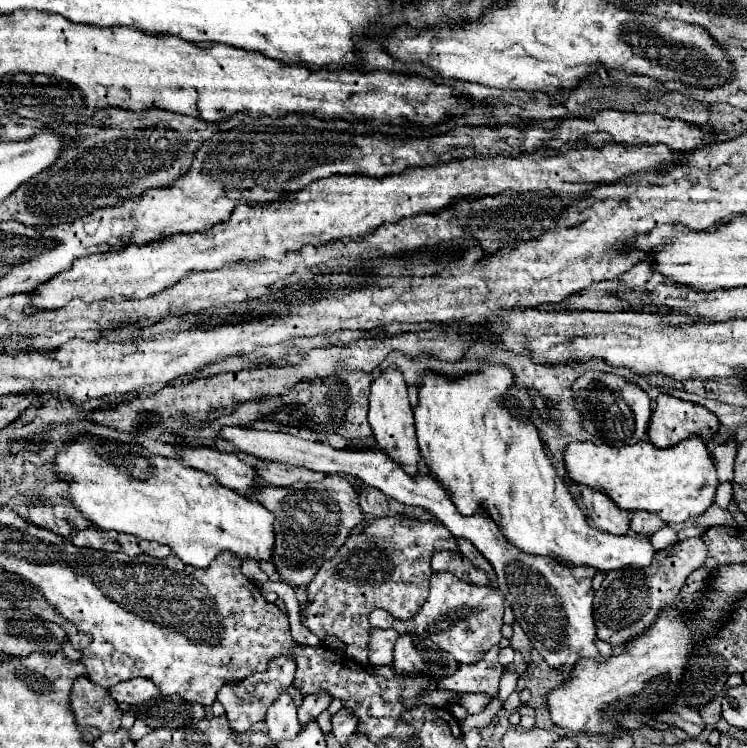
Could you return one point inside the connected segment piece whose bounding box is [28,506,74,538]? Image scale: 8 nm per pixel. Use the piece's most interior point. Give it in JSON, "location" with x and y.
{"location":[42,516]}

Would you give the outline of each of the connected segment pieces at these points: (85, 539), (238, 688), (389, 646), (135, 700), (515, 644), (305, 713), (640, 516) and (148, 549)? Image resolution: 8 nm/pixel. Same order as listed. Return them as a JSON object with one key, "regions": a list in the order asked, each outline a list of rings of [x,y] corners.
{"regions":[[[[88,528],[88,530],[76,530],[76,534],[70,538],[72,544],[84,546],[84,548],[96,548],[96,550],[106,550],[106,552],[118,552],[120,544],[106,532]]],[[[280,656],[280,658],[272,660],[268,672],[254,674],[254,676],[242,680],[240,684],[224,684],[222,690],[218,692],[218,700],[222,702],[222,706],[226,710],[230,728],[234,732],[248,732],[248,730],[252,730],[254,724],[266,720],[268,706],[272,704],[272,700],[276,700],[276,696],[280,696],[280,692],[284,692],[286,688],[292,686],[294,672],[296,672],[294,660],[290,660],[286,656]]],[[[374,628],[370,634],[370,662],[374,666],[392,666],[392,650],[396,644],[398,632],[394,628],[388,630],[380,630]]],[[[134,678],[128,682],[120,682],[114,688],[108,690],[110,696],[120,704],[120,702],[128,702],[128,704],[144,704],[152,698],[156,698],[160,692],[156,690],[156,686],[152,684],[152,680],[148,678]]],[[[514,622],[512,628],[514,628],[514,636],[512,636],[512,640],[510,640],[510,646],[524,656],[524,662],[526,662],[526,664],[530,664],[530,650],[532,650],[530,640],[524,636],[524,630],[520,628],[518,622]]],[[[324,692],[314,694],[314,696],[306,696],[302,700],[302,706],[298,708],[300,724],[304,726],[304,724],[308,724],[308,720],[316,720],[330,706],[330,702],[332,702],[332,698],[328,694],[324,694]]],[[[632,512],[632,520],[630,520],[630,530],[634,534],[644,534],[644,536],[652,536],[654,532],[658,532],[666,522],[660,520],[660,516],[650,514],[650,512]]],[[[140,542],[140,548],[144,554],[154,556],[154,558],[166,558],[172,554],[172,550],[164,544],[156,544],[156,542]]]]}

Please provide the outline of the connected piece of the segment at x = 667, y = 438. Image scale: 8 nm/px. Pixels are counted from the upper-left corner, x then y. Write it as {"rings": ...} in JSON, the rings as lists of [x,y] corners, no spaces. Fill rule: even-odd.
{"rings":[[[660,394],[656,400],[656,408],[652,412],[652,418],[650,418],[648,438],[656,448],[672,448],[680,440],[686,440],[688,436],[700,436],[704,440],[712,440],[718,432],[720,432],[720,422],[708,408],[678,400],[668,394]]]}

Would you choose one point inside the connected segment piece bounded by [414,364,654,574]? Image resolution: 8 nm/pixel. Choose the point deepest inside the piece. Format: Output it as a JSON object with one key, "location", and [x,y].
{"location":[475,444]}

